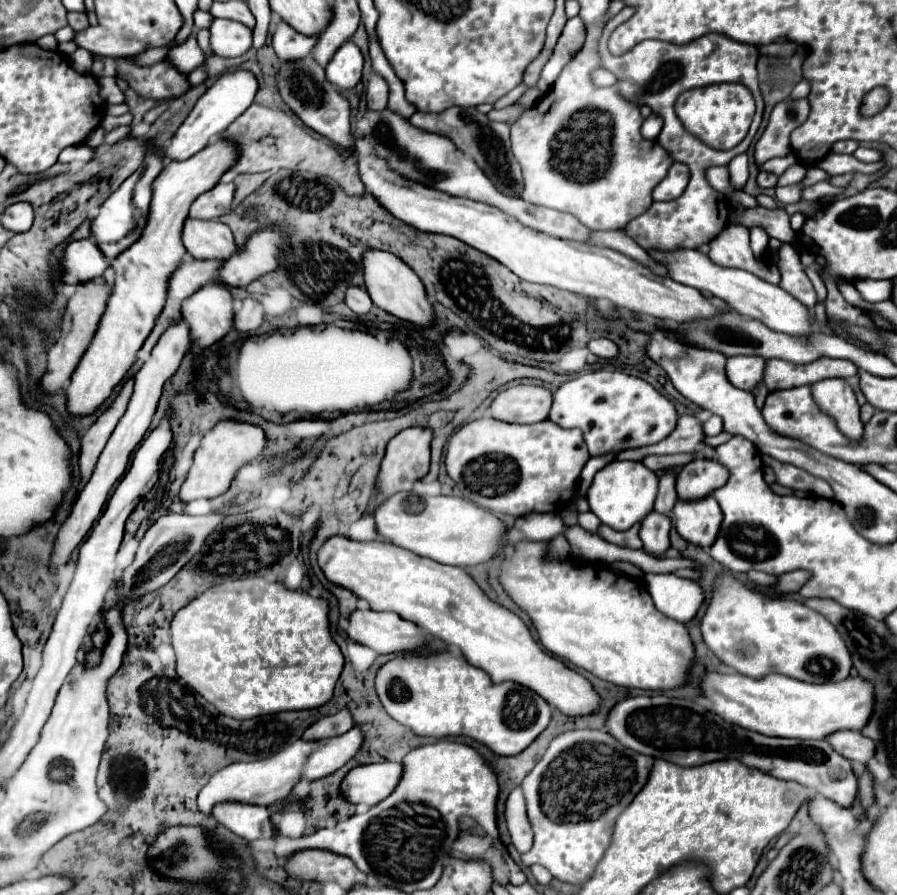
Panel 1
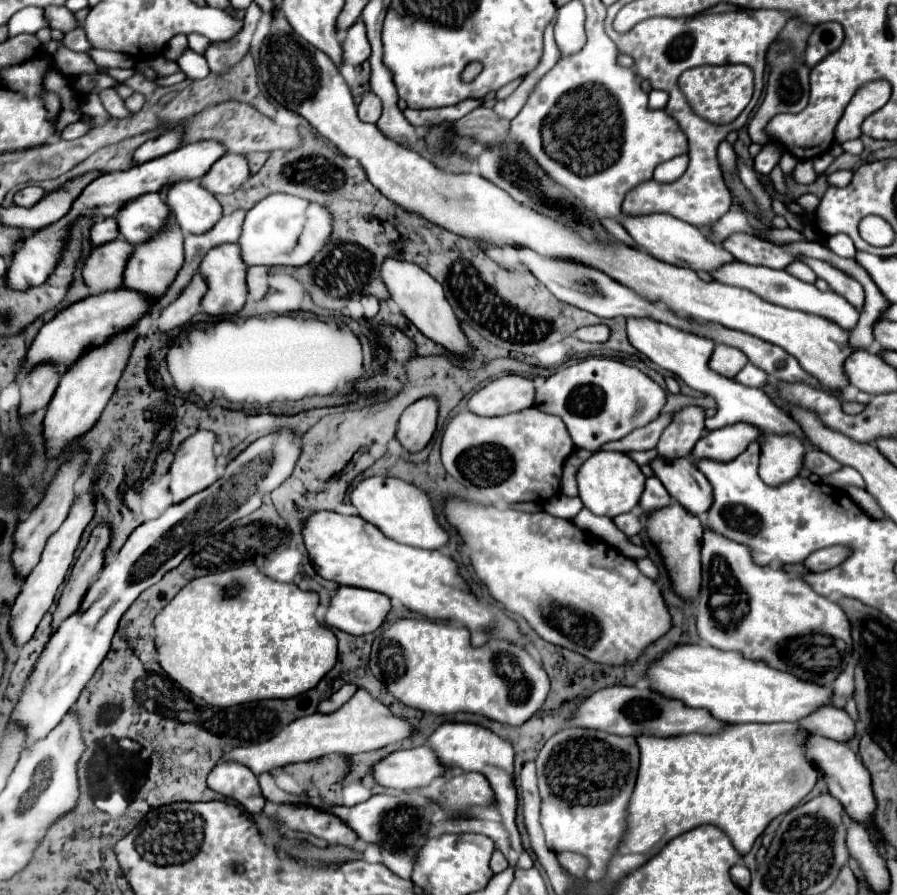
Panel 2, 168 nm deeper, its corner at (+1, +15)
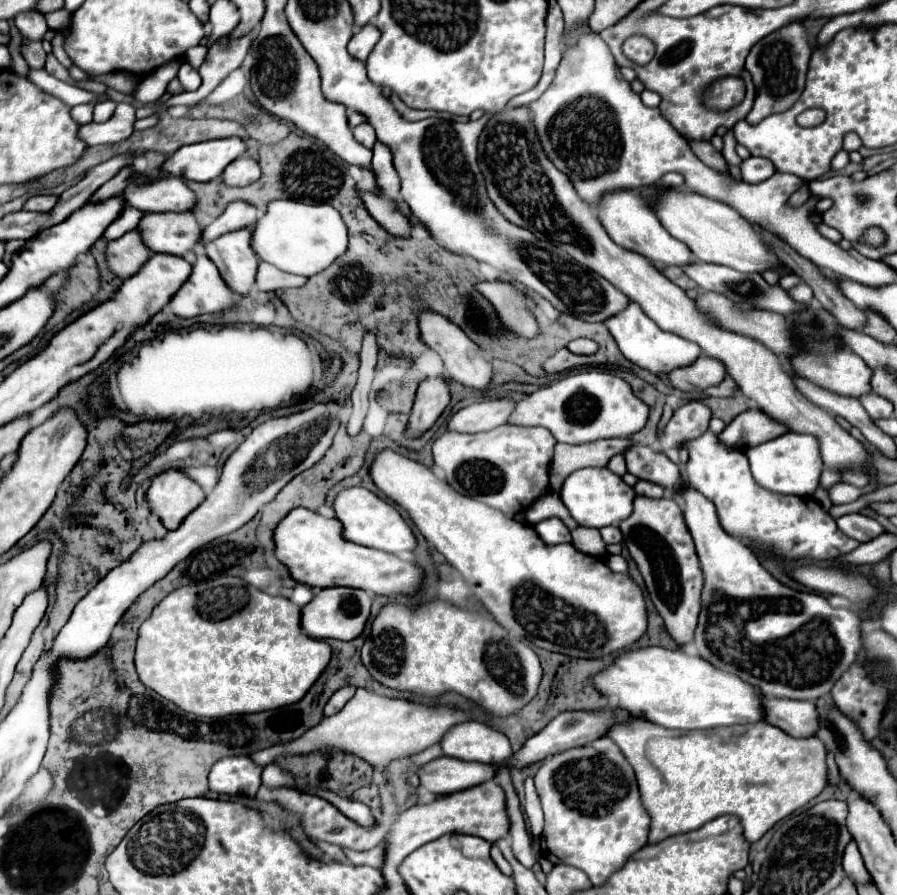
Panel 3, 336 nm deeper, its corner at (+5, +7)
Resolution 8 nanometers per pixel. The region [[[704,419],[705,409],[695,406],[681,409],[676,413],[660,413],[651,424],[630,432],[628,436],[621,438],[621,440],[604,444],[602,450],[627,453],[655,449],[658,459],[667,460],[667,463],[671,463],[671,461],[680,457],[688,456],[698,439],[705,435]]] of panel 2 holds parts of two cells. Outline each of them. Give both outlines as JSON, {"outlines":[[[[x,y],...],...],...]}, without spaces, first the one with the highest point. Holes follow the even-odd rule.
{"outlines":[[[[690,406],[679,410],[662,432],[656,446],[656,456],[671,463],[680,457],[686,457],[699,438],[705,435],[705,409]]],[[[660,413],[656,419],[643,428],[630,432],[621,440],[610,441],[602,446],[602,450],[622,453],[656,449],[664,429],[672,423],[675,413]]]]}

